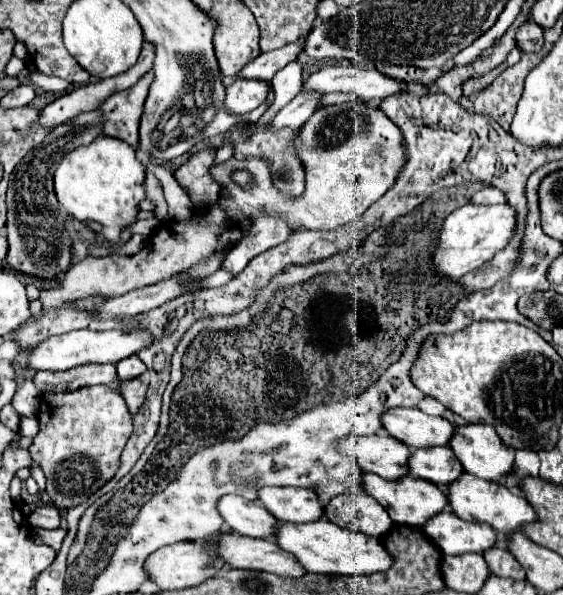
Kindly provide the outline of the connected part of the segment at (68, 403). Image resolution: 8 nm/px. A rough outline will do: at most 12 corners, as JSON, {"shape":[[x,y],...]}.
{"shape":[[105,385],[43,395],[29,453],[83,503],[119,467],[133,433]]}

